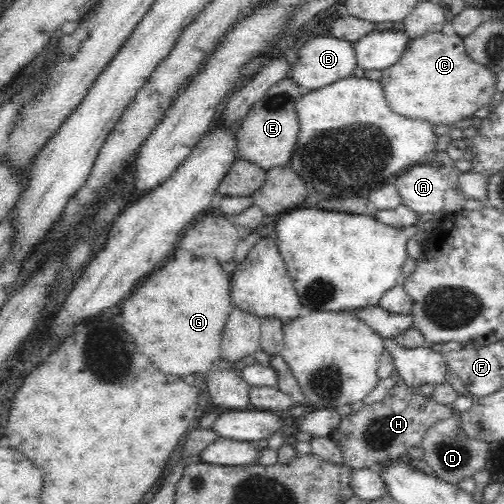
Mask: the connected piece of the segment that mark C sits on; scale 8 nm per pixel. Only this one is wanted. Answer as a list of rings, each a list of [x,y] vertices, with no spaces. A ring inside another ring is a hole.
[[[435,32],[410,39],[402,56],[381,72],[383,94],[394,113],[449,128],[488,106],[496,92],[496,73],[470,60],[457,34],[447,36]]]

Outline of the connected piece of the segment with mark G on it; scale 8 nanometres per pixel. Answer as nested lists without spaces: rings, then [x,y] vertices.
[[[194,258],[190,262],[186,260],[166,260],[166,264],[162,268],[156,267],[154,272],[150,272],[138,286],[136,290],[122,300],[122,318],[124,318],[124,330],[130,334],[130,338],[136,342],[136,346],[142,350],[142,354],[146,354],[150,358],[150,362],[154,362],[162,372],[170,372],[170,374],[176,374],[176,376],[186,376],[190,372],[206,372],[210,370],[210,366],[219,359],[221,348],[221,334],[225,327],[226,320],[228,320],[228,314],[232,308],[231,294],[230,294],[230,277],[226,276],[224,269],[222,269],[221,263],[216,261],[216,258]]]

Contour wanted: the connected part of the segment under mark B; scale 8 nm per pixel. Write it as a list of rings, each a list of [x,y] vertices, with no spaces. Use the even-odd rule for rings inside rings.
[[[333,36],[310,38],[297,51],[297,60],[291,64],[291,80],[304,91],[312,91],[353,75],[357,67],[354,45],[351,42]]]

